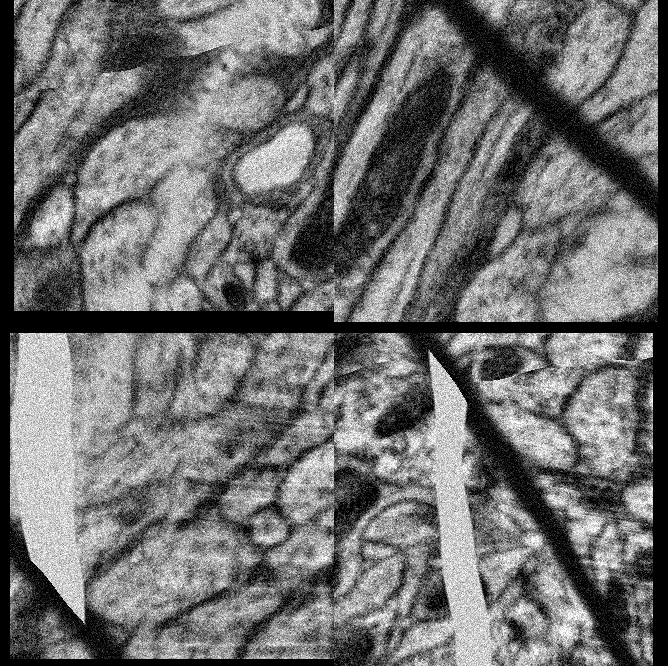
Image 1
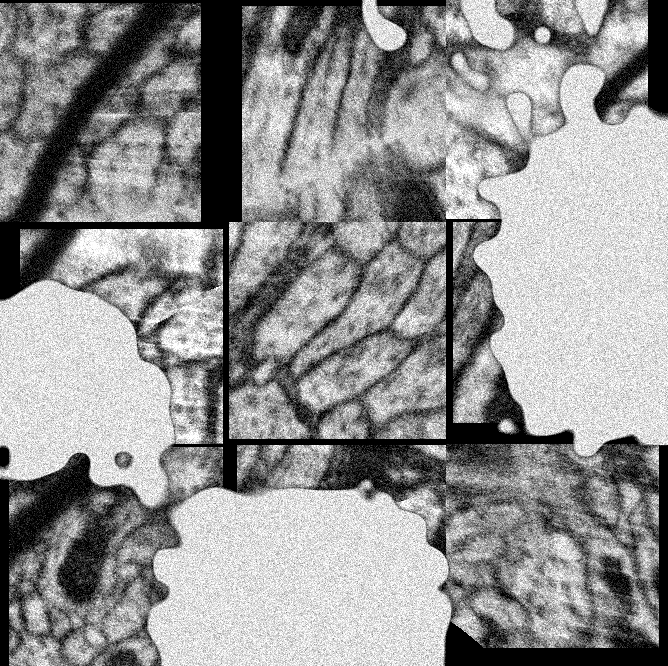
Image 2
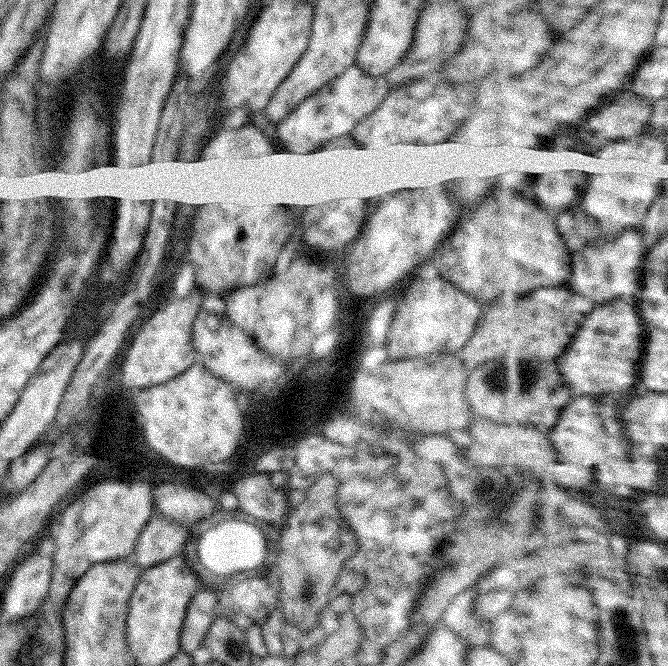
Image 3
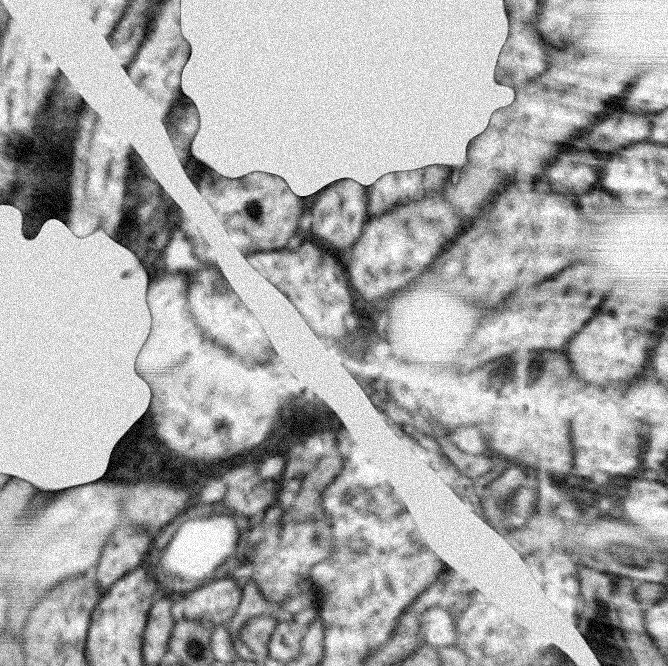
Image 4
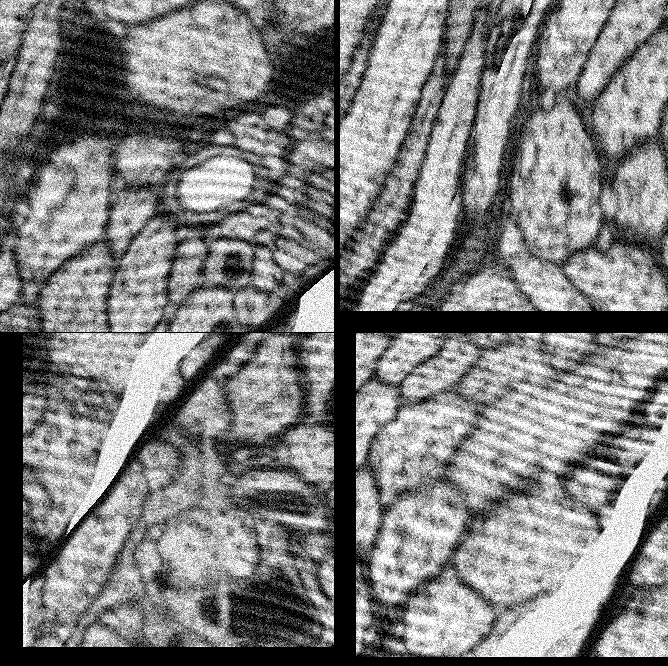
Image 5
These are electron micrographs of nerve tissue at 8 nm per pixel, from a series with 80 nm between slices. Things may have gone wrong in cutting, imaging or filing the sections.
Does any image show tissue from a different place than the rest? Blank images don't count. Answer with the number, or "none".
none

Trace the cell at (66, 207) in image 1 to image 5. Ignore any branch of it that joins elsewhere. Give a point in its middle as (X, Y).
(0, 285)

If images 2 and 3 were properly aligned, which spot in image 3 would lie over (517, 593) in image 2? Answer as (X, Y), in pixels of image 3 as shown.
(518, 650)

